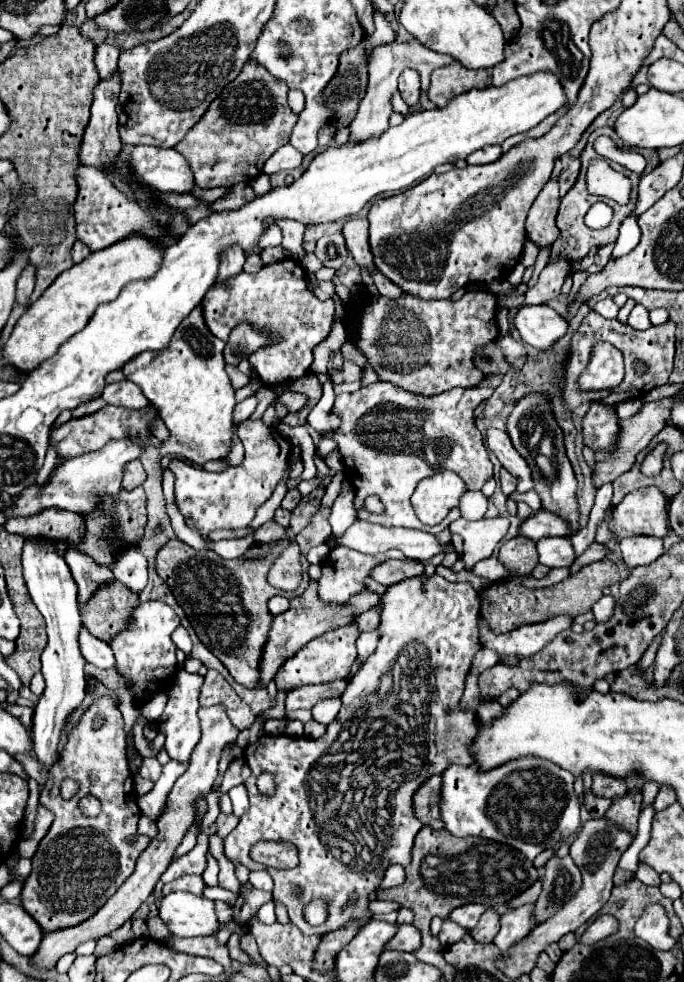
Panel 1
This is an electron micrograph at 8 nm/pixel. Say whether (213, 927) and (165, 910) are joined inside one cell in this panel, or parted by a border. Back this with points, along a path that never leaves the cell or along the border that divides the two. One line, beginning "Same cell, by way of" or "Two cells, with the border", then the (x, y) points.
Same cell, by way of (196, 910), (182, 914)

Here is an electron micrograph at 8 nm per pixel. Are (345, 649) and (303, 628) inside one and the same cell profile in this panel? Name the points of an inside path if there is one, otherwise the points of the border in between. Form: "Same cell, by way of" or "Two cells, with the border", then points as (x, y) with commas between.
Two cells, with the border (294, 655), (311, 640), (323, 636), (324, 633), (332, 632), (332, 629), (342, 628), (344, 625), (349, 625), (352, 622)

